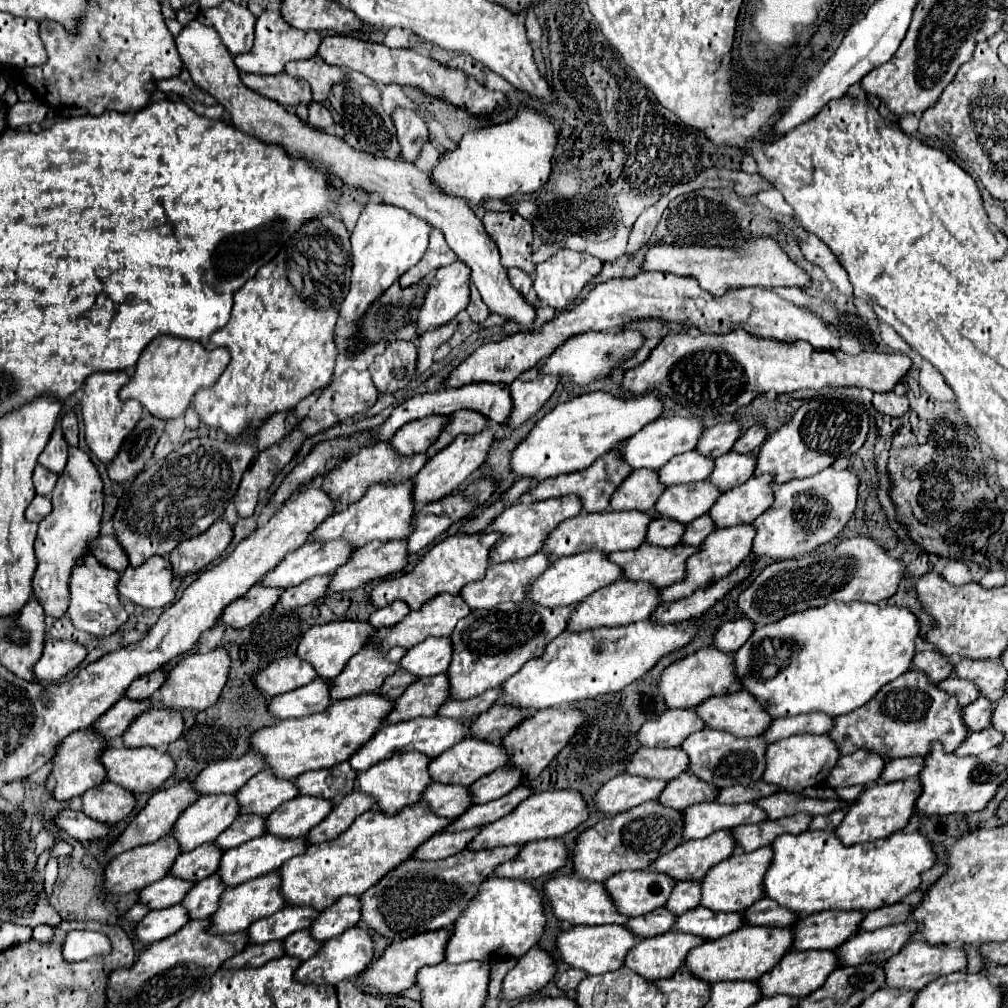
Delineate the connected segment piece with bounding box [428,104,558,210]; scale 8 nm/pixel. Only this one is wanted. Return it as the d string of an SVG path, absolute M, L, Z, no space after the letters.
M520 104L512 120L466 132L452 150L444 150L438 164L428 170L428 174L442 190L458 194L458 198L466 200L466 206L476 210L484 208L488 200L536 192L550 176L556 142L558 128L554 120Z

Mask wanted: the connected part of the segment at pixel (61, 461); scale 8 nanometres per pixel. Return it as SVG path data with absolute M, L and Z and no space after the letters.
M56 426L48 444L46 444L46 448L44 448L44 452L38 456L38 464L42 464L48 470L60 474L66 466L66 458L68 458L68 442L64 440L60 426Z

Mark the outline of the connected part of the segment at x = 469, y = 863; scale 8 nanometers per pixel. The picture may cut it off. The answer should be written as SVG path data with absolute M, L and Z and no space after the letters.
M498 846L478 852L462 850L438 862L406 860L360 896L362 920L388 940L404 940L428 930L448 928L466 908L468 900L478 892L478 886L494 872L494 868L514 858L518 850L520 846Z

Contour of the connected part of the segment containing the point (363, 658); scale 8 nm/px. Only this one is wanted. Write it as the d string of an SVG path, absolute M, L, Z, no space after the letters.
M372 646L368 650L360 650L348 660L346 668L334 680L326 680L330 698L342 700L376 692L382 686L384 678L400 668L398 662L404 652L406 650L402 648L392 648L388 654L380 654Z

